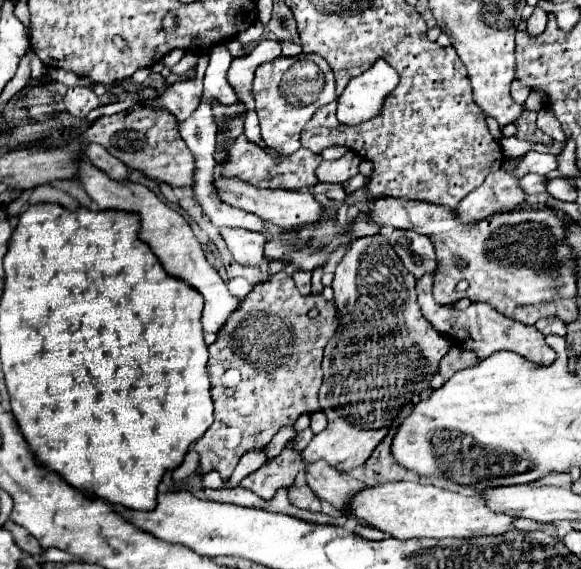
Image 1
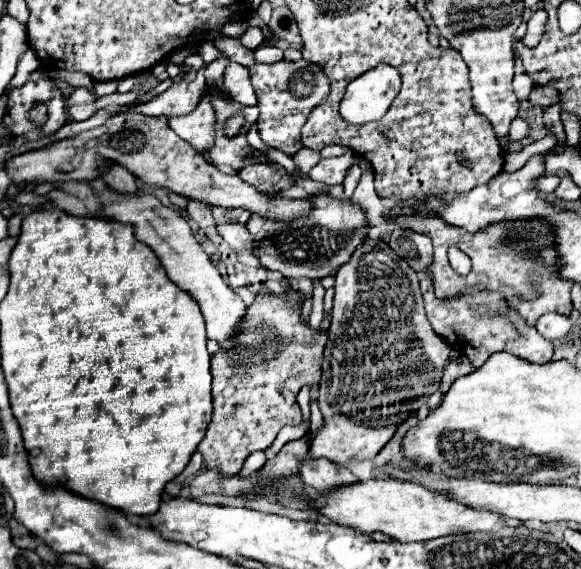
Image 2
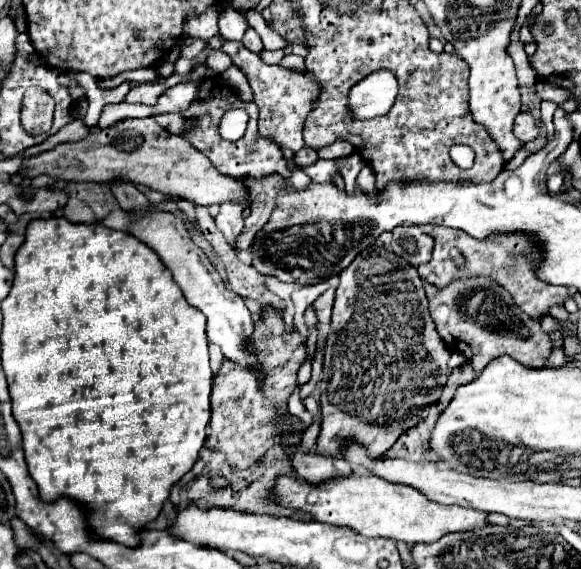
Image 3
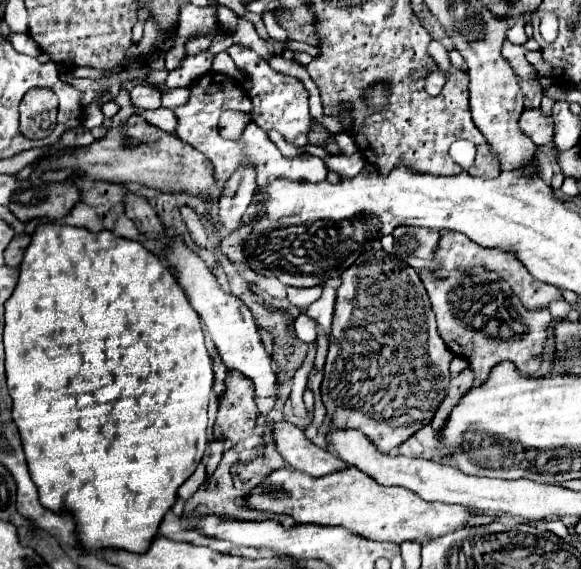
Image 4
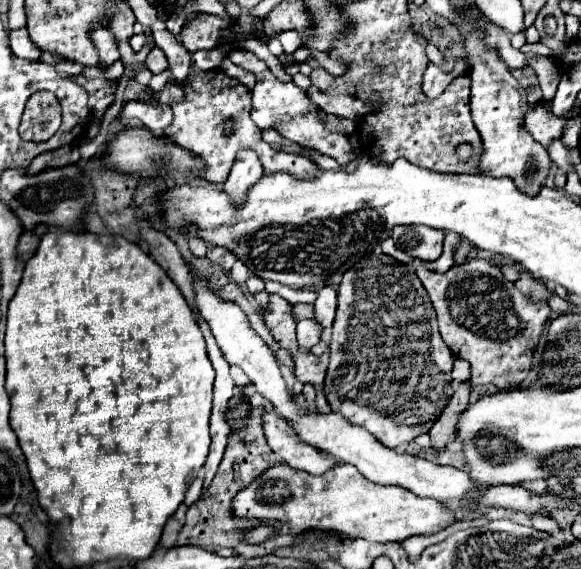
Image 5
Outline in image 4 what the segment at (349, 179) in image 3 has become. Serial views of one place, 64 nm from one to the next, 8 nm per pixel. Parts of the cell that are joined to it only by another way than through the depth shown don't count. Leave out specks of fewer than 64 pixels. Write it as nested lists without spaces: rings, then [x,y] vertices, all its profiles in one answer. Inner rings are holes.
[[[356,152],[352,156],[330,156],[324,162],[326,162],[328,170],[338,172],[342,178],[354,178],[366,166],[366,160],[360,152]]]

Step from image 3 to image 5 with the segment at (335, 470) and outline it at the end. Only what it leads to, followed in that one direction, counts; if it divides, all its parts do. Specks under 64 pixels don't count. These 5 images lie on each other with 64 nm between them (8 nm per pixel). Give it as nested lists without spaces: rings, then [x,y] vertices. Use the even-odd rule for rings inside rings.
[[[274,412],[264,414],[262,420],[264,420],[264,434],[270,448],[288,466],[320,476],[336,464],[336,460],[324,454],[322,450],[316,450],[314,446],[302,442],[296,430],[292,430],[292,426],[288,426],[288,422],[278,414]]]

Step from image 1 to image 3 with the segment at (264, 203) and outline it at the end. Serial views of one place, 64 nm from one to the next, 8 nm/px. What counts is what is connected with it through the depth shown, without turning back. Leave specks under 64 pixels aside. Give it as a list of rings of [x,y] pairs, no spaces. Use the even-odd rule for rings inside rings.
[[[126,118],[104,130],[90,132],[78,142],[64,142],[42,154],[24,158],[20,174],[24,178],[46,174],[66,182],[108,182],[114,178],[124,178],[202,206],[220,206],[224,202],[252,206],[252,196],[238,182],[238,178],[220,174],[186,138],[170,134],[154,118]]]

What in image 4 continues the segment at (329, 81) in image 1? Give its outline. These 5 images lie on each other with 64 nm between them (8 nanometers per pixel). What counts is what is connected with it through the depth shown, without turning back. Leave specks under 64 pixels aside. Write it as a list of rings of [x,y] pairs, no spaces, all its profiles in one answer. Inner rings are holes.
[[[232,44],[226,52],[232,56],[236,68],[244,72],[252,84],[248,90],[250,100],[254,104],[250,114],[252,120],[266,132],[278,130],[286,138],[286,142],[294,146],[306,146],[308,142],[306,134],[310,128],[310,110],[308,110],[308,90],[304,88],[302,80],[276,72],[264,58],[260,58],[258,54],[254,54],[242,44]]]

